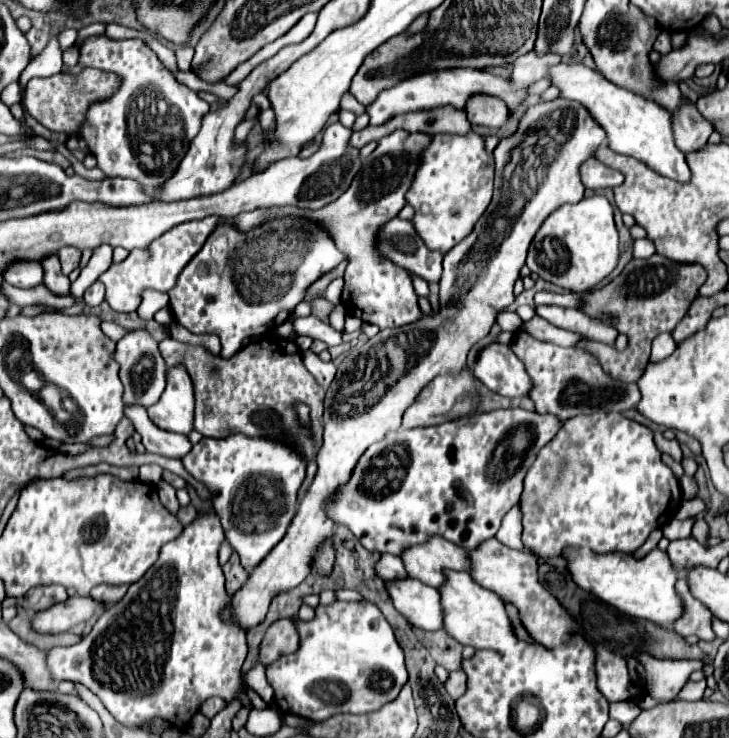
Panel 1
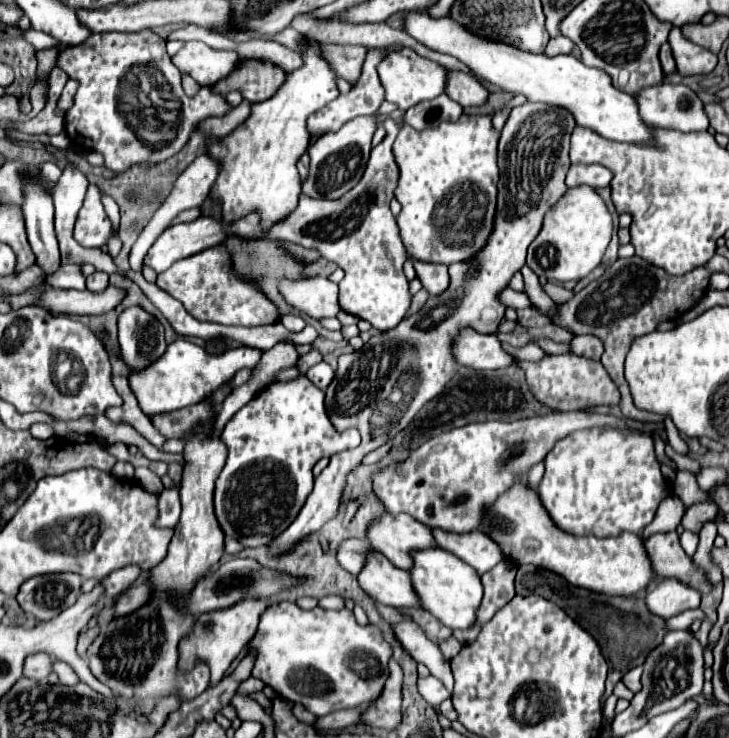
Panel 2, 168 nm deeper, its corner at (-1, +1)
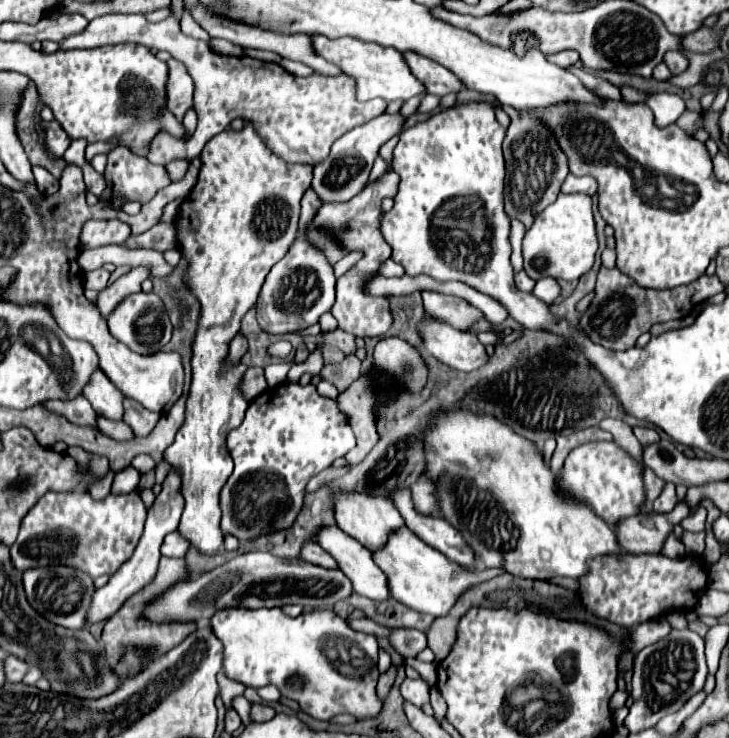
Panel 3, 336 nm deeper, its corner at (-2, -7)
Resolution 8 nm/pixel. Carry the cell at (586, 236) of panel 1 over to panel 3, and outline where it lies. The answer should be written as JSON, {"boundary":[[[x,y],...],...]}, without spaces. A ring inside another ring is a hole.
{"boundary":[[[559,194],[555,204],[547,206],[537,214],[533,226],[523,238],[523,270],[533,278],[555,278],[555,280],[579,280],[593,268],[595,254],[599,248],[595,218],[593,218],[593,200],[589,194]]]}

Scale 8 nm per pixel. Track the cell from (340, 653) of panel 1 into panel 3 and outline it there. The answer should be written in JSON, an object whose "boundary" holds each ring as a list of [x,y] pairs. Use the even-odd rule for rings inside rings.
{"boundary":[[[281,608],[223,610],[215,614],[215,618],[211,618],[211,628],[215,630],[215,634],[219,634],[225,646],[223,670],[227,678],[251,688],[263,688],[273,684],[279,688],[281,696],[295,700],[301,710],[315,720],[329,720],[337,714],[351,714],[363,720],[373,718],[383,708],[375,694],[375,686],[379,680],[377,638],[351,630],[347,622],[331,610],[311,610],[303,612],[297,618],[287,616]]]}

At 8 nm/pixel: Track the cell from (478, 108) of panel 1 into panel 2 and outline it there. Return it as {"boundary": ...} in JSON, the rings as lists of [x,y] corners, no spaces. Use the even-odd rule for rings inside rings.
{"boundary":[[[448,70],[444,94],[448,94],[452,100],[462,104],[464,108],[480,106],[488,98],[488,90],[472,74],[458,72],[458,70]]]}

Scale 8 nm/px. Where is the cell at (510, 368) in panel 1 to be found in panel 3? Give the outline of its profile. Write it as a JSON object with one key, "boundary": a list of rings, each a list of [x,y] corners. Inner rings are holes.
{"boundary":[[[431,318],[419,324],[419,332],[427,352],[453,370],[473,372],[489,360],[485,346],[473,332],[463,332]]]}

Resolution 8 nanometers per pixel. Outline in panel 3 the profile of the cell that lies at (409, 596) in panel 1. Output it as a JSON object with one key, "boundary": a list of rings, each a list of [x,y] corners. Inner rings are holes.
{"boundary":[[[331,526],[331,528],[319,528],[315,540],[317,540],[317,544],[321,544],[327,552],[331,552],[335,556],[335,560],[339,562],[341,572],[351,580],[353,590],[357,594],[361,594],[365,598],[371,598],[375,602],[385,602],[385,600],[391,598],[391,590],[389,590],[389,584],[387,584],[387,576],[375,564],[371,552],[363,544],[359,544],[355,538],[347,536],[341,528],[335,528],[335,526]]]}

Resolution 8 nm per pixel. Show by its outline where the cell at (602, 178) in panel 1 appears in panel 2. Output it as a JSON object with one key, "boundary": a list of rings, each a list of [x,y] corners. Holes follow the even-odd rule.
{"boundary":[[[572,164],[566,174],[566,186],[574,188],[580,184],[588,184],[592,188],[610,186],[612,172],[600,164]]]}

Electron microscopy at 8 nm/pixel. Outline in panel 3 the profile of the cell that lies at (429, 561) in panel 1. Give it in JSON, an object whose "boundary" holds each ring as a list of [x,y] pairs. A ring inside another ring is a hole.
{"boundary":[[[337,494],[335,496],[335,516],[337,526],[349,534],[351,538],[359,540],[365,548],[381,550],[387,544],[387,538],[405,526],[403,516],[395,508],[395,504],[387,498],[371,498],[369,494]]]}

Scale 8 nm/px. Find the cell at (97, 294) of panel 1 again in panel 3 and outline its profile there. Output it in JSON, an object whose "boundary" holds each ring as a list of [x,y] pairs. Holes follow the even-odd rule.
{"boundary":[[[99,268],[99,270],[93,270],[93,272],[87,272],[85,278],[83,278],[83,286],[89,288],[89,290],[103,290],[107,286],[107,280],[109,280],[109,272]]]}

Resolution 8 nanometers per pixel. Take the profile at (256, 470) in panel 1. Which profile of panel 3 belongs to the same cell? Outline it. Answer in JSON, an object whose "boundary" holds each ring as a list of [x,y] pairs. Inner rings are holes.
{"boundary":[[[281,384],[265,390],[249,404],[243,424],[231,430],[227,438],[227,448],[229,448],[229,454],[233,456],[235,470],[221,490],[223,534],[231,534],[241,544],[245,544],[259,536],[289,530],[303,508],[307,482],[315,474],[331,466],[337,458],[343,458],[349,450],[355,448],[355,444],[357,444],[355,434],[351,432],[347,422],[343,422],[343,414],[339,414],[335,400],[321,396],[313,384],[307,384],[307,386]]]}

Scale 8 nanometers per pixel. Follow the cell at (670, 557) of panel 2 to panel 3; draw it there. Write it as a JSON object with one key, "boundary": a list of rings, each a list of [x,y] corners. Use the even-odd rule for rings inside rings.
{"boundary":[[[679,502],[669,514],[639,514],[639,518],[627,518],[619,528],[619,542],[627,554],[661,554],[665,540],[673,532],[673,526],[681,524],[689,516],[689,506]]]}

